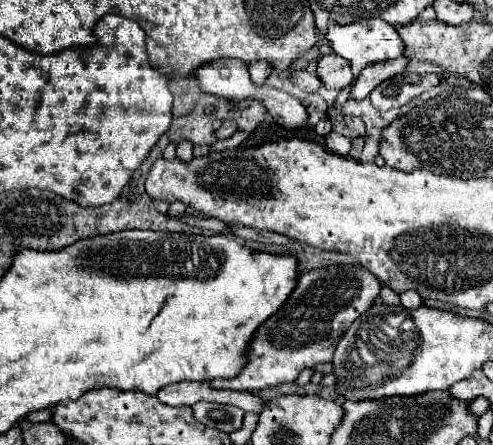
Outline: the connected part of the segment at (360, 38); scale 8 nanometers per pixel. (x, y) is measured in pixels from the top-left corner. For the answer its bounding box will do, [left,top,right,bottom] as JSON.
[327,18,405,76]

